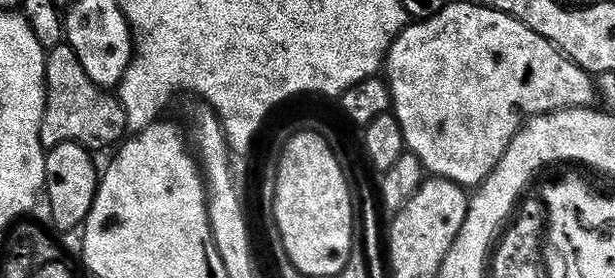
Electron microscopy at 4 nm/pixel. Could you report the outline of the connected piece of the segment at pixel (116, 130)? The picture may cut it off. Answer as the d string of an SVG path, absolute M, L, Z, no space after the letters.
M66 44L47 50L47 107L41 124L41 140L44 147L52 148L66 142L76 142L91 152L120 145L123 133L129 130L129 114L119 107L114 93L89 80L89 72L81 68L77 52Z

